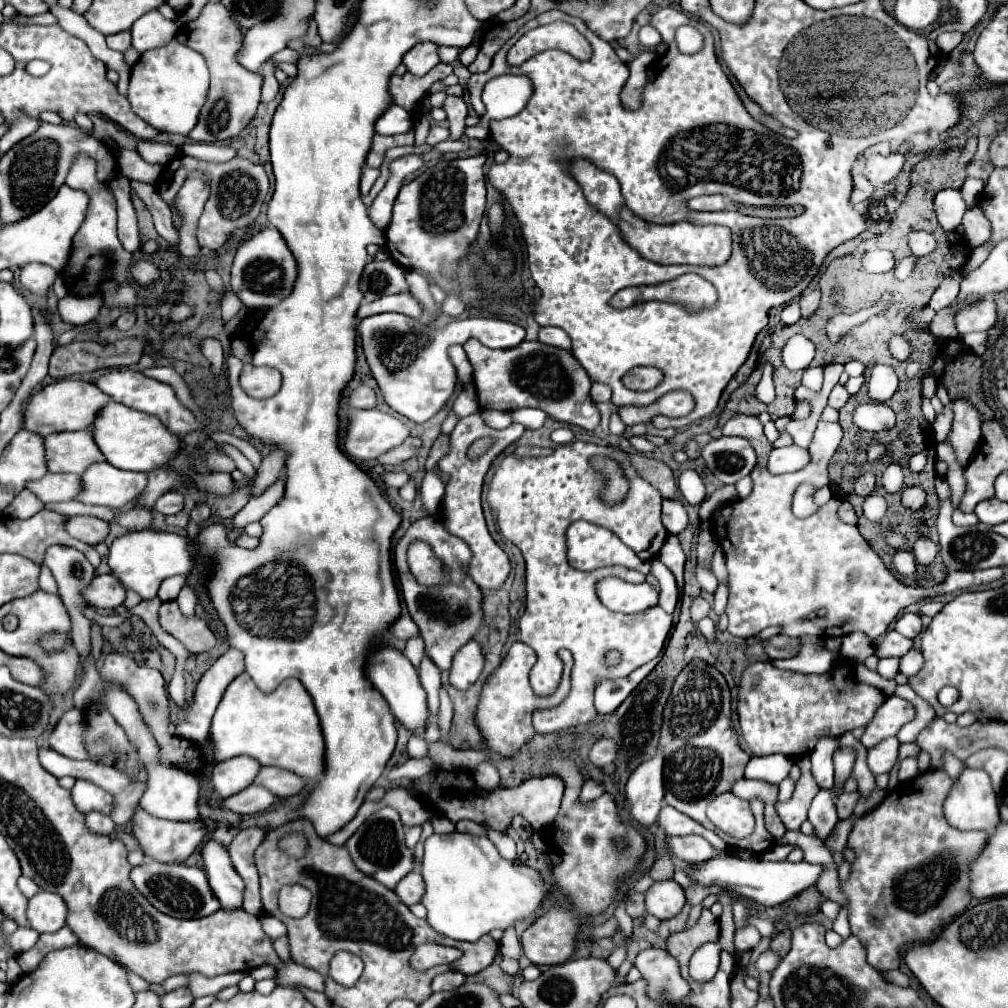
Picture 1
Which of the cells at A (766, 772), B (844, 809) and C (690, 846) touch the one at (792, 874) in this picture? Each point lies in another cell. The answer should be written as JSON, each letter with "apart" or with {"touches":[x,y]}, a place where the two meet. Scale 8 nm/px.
{"A":"apart","B":"apart","C":{"touches":[704,861]}}

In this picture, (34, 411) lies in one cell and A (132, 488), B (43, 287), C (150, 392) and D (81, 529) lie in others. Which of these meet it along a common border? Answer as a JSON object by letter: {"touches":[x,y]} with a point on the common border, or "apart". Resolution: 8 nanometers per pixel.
{"A":"apart","B":"apart","C":{"touches":[104,392]},"D":"apart"}

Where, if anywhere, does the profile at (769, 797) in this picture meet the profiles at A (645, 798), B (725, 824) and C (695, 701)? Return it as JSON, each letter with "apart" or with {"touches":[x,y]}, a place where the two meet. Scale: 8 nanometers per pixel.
{"A":"apart","B":{"touches":[739,796]},"C":{"touches":[735,782]}}

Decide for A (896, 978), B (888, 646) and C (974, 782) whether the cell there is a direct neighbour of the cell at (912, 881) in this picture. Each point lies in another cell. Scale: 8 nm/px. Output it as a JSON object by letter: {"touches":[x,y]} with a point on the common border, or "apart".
{"A":{"touches":[890,970]},"B":"apart","C":{"touches":[951,824]}}

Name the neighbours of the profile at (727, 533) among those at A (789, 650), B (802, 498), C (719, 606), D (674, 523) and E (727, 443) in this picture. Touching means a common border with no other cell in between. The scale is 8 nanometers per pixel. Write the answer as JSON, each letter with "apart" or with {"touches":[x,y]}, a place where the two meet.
{"A":{"touches":[790,635]},"B":{"touches":[792,497]},"C":{"touches":[727,599]},"D":"apart","E":{"touches":[750,444]}}

